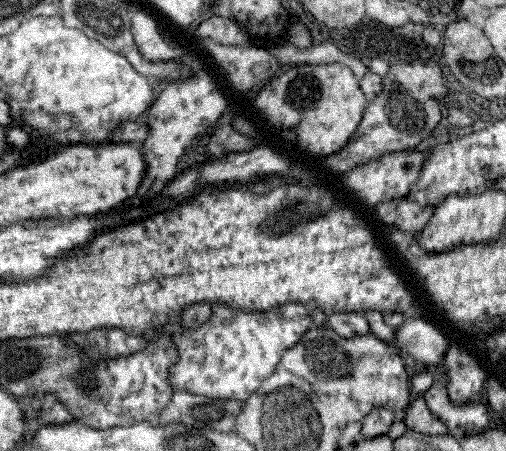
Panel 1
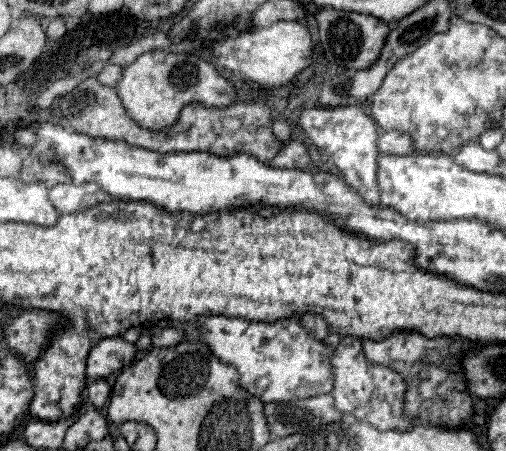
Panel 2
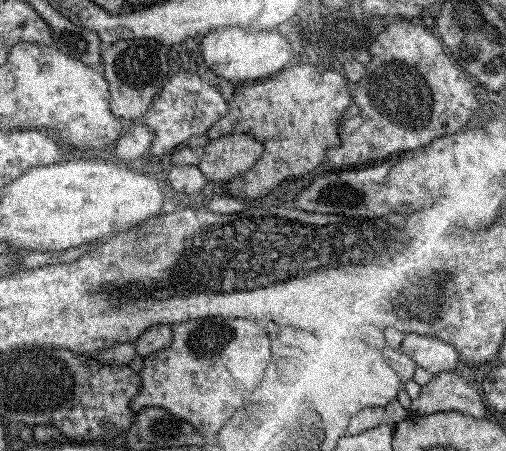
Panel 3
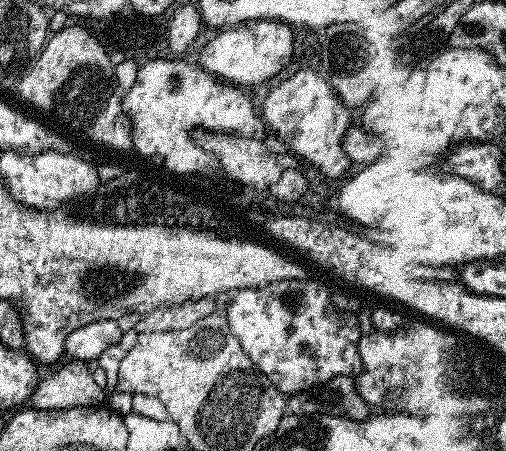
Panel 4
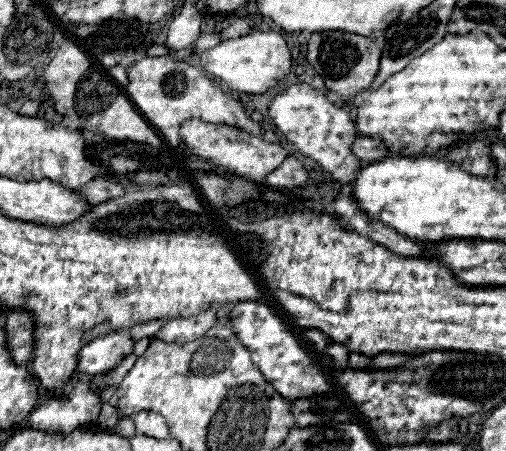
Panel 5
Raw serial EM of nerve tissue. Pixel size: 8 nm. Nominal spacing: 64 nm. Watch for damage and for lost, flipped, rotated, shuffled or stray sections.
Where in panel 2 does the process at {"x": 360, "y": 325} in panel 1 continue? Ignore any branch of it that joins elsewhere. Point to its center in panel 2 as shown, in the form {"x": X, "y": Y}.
{"x": 170, "y": 337}

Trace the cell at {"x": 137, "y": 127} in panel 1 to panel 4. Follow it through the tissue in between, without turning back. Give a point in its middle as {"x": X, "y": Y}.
{"x": 361, "y": 148}

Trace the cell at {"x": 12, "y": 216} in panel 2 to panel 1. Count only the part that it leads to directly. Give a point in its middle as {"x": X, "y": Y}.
{"x": 456, "y": 222}

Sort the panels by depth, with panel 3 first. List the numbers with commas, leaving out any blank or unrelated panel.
3, 4, 5, 1, 2

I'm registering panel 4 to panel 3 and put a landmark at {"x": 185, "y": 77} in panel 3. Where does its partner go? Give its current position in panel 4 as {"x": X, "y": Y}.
{"x": 304, "y": 71}

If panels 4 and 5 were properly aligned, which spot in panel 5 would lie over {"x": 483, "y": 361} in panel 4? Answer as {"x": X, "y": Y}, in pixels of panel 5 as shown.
{"x": 464, "y": 374}

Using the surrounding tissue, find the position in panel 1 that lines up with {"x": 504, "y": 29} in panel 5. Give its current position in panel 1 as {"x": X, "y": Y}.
{"x": 4, "y": 18}

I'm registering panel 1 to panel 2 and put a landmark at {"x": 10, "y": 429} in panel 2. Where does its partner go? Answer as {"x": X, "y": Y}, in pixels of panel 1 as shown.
{"x": 505, "y": 419}

